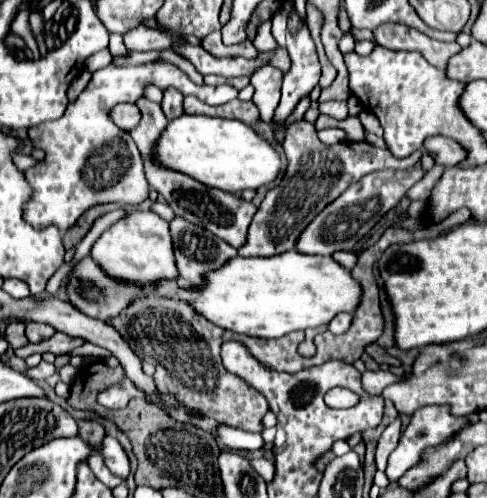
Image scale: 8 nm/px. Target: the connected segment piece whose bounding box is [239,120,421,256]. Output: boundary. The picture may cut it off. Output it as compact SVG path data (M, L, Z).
M301 120L287 128L283 140L285 154L289 158L287 172L279 186L271 188L263 198L251 226L247 244L239 248L239 256L277 256L295 248L299 234L305 226L337 196L341 196L353 182L359 182L365 174L385 168L411 168L419 162L421 150L413 152L407 158L395 158L387 148L377 148L373 144L361 142L341 142L335 146L325 146L317 138L317 130L311 122Z

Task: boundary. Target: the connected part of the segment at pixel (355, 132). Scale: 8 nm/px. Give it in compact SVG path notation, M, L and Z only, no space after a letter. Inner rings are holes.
M347 116L345 120L339 122L339 128L343 128L343 130L347 132L347 140L353 140L353 142L365 140L365 130L363 130L359 118L351 118L351 116Z

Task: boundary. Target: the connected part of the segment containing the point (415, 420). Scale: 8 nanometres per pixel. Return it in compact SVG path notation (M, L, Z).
M425 406L425 408L419 408L419 410L411 416L407 428L403 430L401 440L399 440L399 446L397 446L397 448L393 450L393 454L389 456L387 470L385 470L387 478L389 478L391 482L397 482L409 468L417 466L417 464L421 462L423 452L425 452L427 448L435 448L435 446L447 442L447 438L455 436L457 432L461 432L463 428L467 428L469 424L471 424L471 422L469 422L467 416L453 416L453 414L449 412L449 406Z

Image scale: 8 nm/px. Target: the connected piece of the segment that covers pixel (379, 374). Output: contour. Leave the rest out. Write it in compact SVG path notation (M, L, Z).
M365 370L363 376L361 376L361 384L365 388L367 394L379 394L385 386L397 382L397 376L391 374L391 372L385 372L385 370Z

